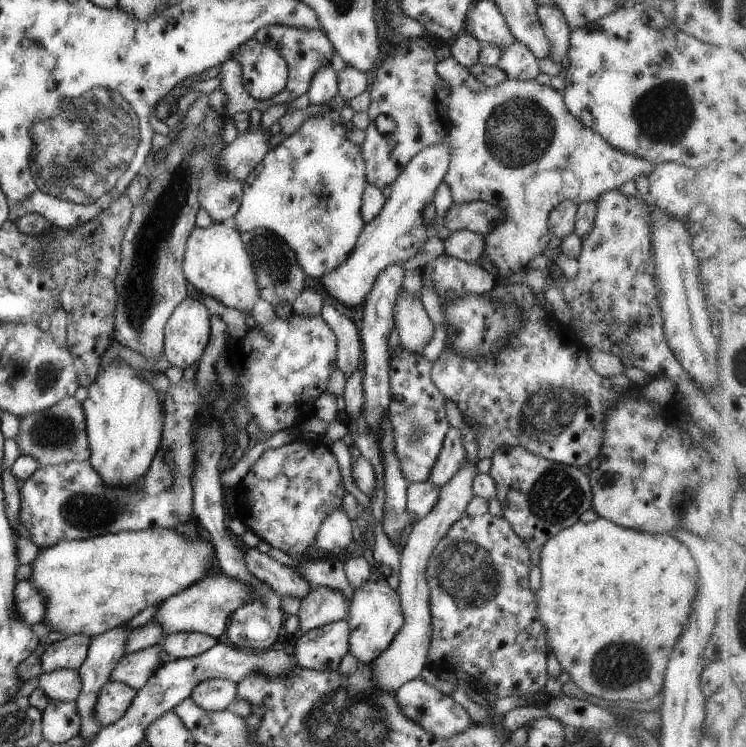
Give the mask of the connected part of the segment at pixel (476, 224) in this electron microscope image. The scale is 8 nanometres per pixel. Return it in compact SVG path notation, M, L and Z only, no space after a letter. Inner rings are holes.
M487 202L451 204L443 215L443 226L450 232L468 230L485 235L501 218L503 218L503 212L497 206L491 206Z

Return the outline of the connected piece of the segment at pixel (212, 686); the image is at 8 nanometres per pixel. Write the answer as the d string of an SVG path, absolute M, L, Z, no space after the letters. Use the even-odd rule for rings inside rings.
M205 679L193 686L189 698L207 712L228 708L235 698L237 685L225 679Z

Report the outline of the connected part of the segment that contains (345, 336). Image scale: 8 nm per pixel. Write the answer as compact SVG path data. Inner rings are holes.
M323 303L319 316L325 321L325 324L331 328L331 332L333 332L336 338L336 368L342 372L345 379L349 378L349 376L357 370L358 358L363 351L359 340L359 332L357 332L357 328L353 325L353 322L347 319L343 314L340 314L331 304L327 305Z

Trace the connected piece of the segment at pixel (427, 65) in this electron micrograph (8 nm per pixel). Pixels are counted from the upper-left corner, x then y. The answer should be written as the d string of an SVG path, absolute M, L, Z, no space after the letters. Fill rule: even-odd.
M416 37L397 46L393 54L387 52L375 70L375 77L369 90L370 104L367 109L369 124L364 130L364 140L359 145L365 164L367 183L383 189L389 186L407 162L427 146L435 146L447 134L447 98L449 88L435 72L437 57L432 46L424 38ZM376 116L389 116L395 122L391 134L381 134L375 126Z

